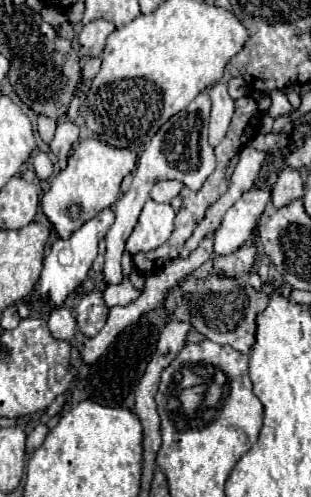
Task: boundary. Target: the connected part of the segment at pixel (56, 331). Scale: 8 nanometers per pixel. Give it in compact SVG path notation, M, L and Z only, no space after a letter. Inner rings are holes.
M65 306L61 308L55 308L49 316L49 322L47 322L51 334L55 338L61 338L61 340L67 340L71 342L73 336L75 336L75 328L77 328L77 322L75 322L75 316L71 310L67 310Z

